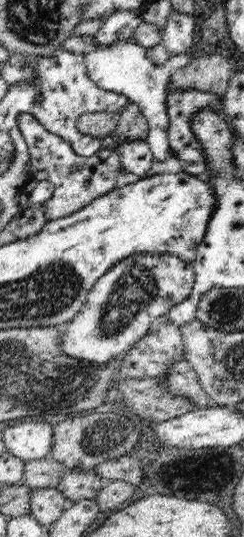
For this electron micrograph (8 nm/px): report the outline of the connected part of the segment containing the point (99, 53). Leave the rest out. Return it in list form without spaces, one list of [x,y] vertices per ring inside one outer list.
[[[132,35],[126,40],[109,46],[95,45],[85,53],[85,66],[89,78],[107,91],[126,96],[131,103],[139,105],[143,116],[148,120],[148,135],[146,141],[153,153],[155,162],[159,162],[164,171],[176,169],[171,158],[172,151],[168,143],[167,126],[167,101],[165,101],[165,90],[167,82],[173,71],[189,64],[191,56],[181,53],[171,57],[165,64],[157,66],[146,53],[147,48],[138,44]]]

